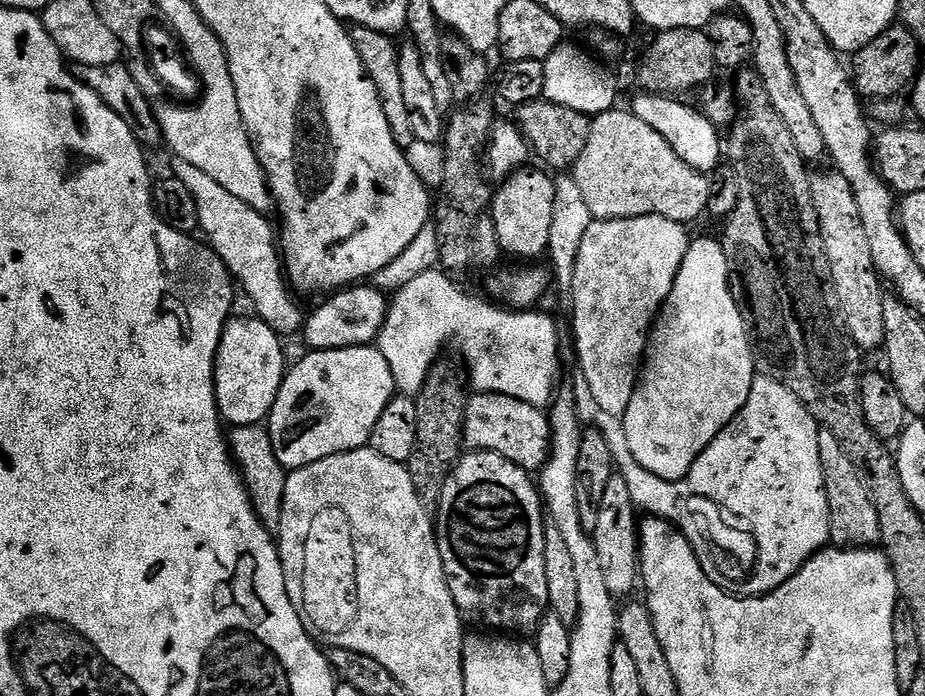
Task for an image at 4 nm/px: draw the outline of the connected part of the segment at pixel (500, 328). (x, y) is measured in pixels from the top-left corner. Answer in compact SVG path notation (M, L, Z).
M439 267L431 268L426 270L426 274L418 274L418 278L406 282L406 286L399 288L391 297L386 322L378 337L378 347L390 366L390 374L394 374L397 393L415 398L422 390L432 365L441 359L444 343L456 340L464 355L462 364L467 379L477 393L497 392L522 402L547 405L553 399L556 375L560 372L560 332L555 322L541 310L513 310L488 298L479 300L463 292L452 280L455 279Z

